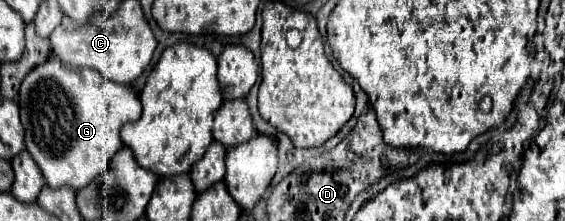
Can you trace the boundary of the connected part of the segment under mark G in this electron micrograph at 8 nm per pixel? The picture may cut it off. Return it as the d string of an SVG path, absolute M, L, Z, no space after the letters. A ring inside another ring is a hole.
M50 57L46 63L34 67L34 71L26 75L20 87L20 119L24 125L26 149L38 163L46 185L54 189L68 185L78 191L86 187L94 177L98 177L108 167L114 153L122 149L120 127L138 119L140 113L142 105L138 93L132 87L110 83L110 79L102 79L102 75L98 75L94 69L74 69L60 63L56 57Z

